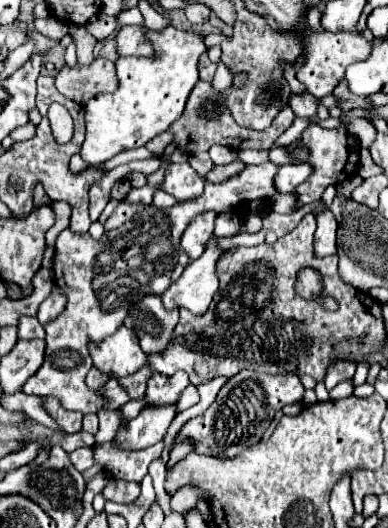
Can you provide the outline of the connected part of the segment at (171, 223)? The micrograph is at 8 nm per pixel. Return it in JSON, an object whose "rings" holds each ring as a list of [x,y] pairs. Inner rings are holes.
{"rings":[[[266,162],[260,166],[248,166],[244,172],[222,184],[206,182],[204,194],[196,200],[178,202],[174,208],[158,210],[146,208],[132,222],[120,228],[104,232],[104,238],[94,240],[90,234],[74,234],[70,228],[62,230],[56,240],[54,278],[68,296],[66,310],[46,330],[46,356],[42,368],[24,384],[22,392],[36,396],[56,396],[66,410],[74,412],[98,412],[104,406],[102,396],[84,384],[86,374],[94,366],[90,360],[88,344],[100,344],[106,336],[112,336],[130,312],[130,306],[142,296],[162,294],[172,284],[172,270],[180,256],[180,238],[186,224],[202,212],[228,212],[242,200],[264,198],[270,200],[278,190],[274,188],[274,176],[280,166]]]}

